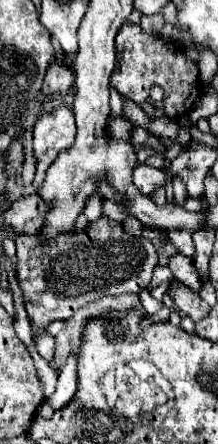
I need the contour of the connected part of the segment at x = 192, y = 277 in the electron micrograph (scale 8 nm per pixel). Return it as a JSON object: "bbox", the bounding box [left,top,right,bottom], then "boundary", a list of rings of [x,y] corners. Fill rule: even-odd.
{"bbox":[168,253,202,293],"boundary":[[[176,253],[174,257],[170,257],[170,265],[168,267],[172,269],[172,275],[180,283],[184,283],[188,289],[192,289],[194,293],[202,291],[200,275],[198,275],[198,271],[196,271],[196,267],[194,267],[194,263],[192,263],[190,257],[186,257],[182,253]]]}

